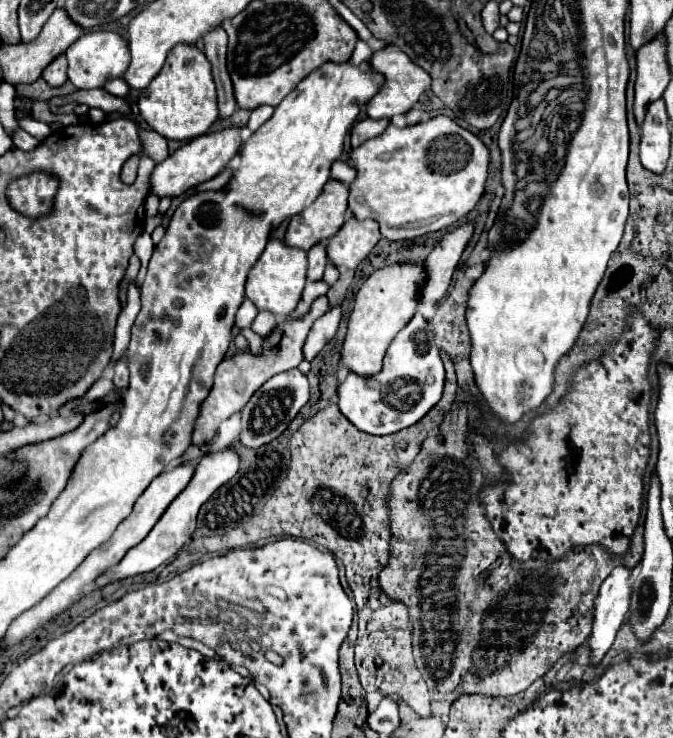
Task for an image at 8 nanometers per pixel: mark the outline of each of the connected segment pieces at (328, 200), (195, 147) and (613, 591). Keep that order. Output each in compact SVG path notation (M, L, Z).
M328 180L316 202L288 224L284 244L308 252L312 246L332 238L344 224L348 208L348 188L342 182Z
M226 128L222 132L214 132L214 134L206 134L206 136L190 140L188 144L178 148L174 154L170 154L166 160L156 164L156 168L150 174L150 194L158 198L174 198L214 178L238 154L240 144L242 144L240 128Z
M624 566L614 568L614 572L600 586L600 592L594 600L594 622L588 638L592 666L602 662L616 638L616 632L626 620L630 606L630 574L632 570Z

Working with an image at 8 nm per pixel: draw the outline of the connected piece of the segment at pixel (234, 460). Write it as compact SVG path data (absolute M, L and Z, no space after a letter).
M230 448L214 454L214 456L204 456L198 466L196 466L196 472L190 480L190 484L182 490L182 494L168 506L166 514L162 514L162 518L158 520L158 524L150 530L150 534L136 546L132 548L124 560L112 568L108 568L104 574L98 576L96 580L96 588L104 588L112 582L118 582L118 580L124 580L124 578L130 578L130 576L136 576L136 574L144 574L144 572L152 572L156 570L160 564L164 564L166 560L170 560L182 546L184 542L192 536L194 528L196 528L196 516L198 516L198 510L200 506L222 486L226 484L234 474L238 472L238 454L232 452Z

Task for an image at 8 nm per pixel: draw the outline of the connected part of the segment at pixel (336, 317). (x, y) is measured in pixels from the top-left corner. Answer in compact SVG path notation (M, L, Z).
M332 308L326 312L326 316L318 318L304 342L304 360L312 362L312 358L324 348L326 342L330 342L338 330L338 322L340 322L340 308Z

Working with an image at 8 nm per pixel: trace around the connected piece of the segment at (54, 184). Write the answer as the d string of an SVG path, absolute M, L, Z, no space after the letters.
M32 172L14 180L6 188L6 200L26 218L42 218L50 214L54 206L54 196L58 190L58 180L48 172Z

